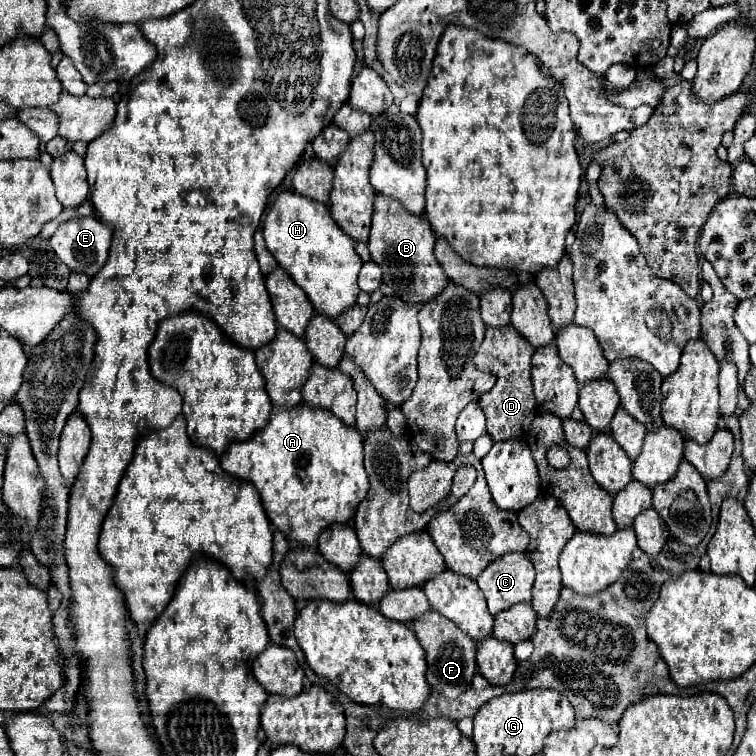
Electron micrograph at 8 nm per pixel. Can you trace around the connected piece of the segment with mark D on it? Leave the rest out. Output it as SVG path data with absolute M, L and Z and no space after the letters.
M504 326L504 328L488 328L484 342L480 344L480 350L474 356L476 368L480 368L482 372L492 372L498 378L494 388L478 400L482 412L486 414L488 434L494 442L510 438L524 440L528 436L528 428L536 416L536 402L530 380L534 352L536 350L530 344L526 344L526 340L512 326Z

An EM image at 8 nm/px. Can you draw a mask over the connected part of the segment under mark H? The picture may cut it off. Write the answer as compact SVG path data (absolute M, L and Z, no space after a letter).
M290 190L282 192L266 214L262 230L268 252L276 258L278 266L284 268L306 292L318 314L336 320L340 312L356 304L360 292L358 272L362 268L362 260L354 250L356 242L338 228L326 204L298 196Z

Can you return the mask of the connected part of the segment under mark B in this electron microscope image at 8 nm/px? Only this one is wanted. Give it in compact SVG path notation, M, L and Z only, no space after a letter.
M376 194L368 248L372 260L382 268L384 284L394 288L396 296L406 300L406 304L410 306L426 304L428 300L436 298L450 282L440 262L434 256L434 244L436 244L436 236L428 220L422 220L406 212L396 200Z

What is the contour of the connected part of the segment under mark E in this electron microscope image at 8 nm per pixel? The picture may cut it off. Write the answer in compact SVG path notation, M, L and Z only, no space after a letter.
M88 216L88 218L72 218L72 220L60 224L56 234L50 238L50 244L52 244L52 250L56 252L56 256L66 266L74 268L72 272L86 274L92 278L106 264L110 240L112 240L112 230L104 222L100 222L96 216Z

